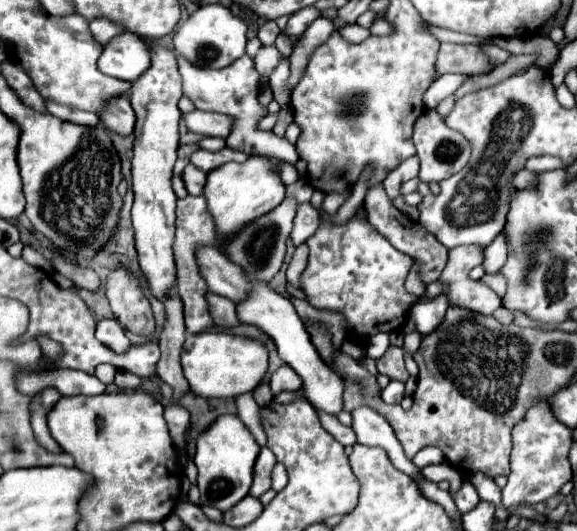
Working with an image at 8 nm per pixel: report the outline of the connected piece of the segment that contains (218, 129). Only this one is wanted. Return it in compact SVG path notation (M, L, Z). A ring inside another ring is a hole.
M194 110L190 114L184 114L186 126L202 136L220 136L220 138L228 138L228 134L232 132L234 126L234 118L226 116L226 114L210 114L210 112L202 112L202 110Z

